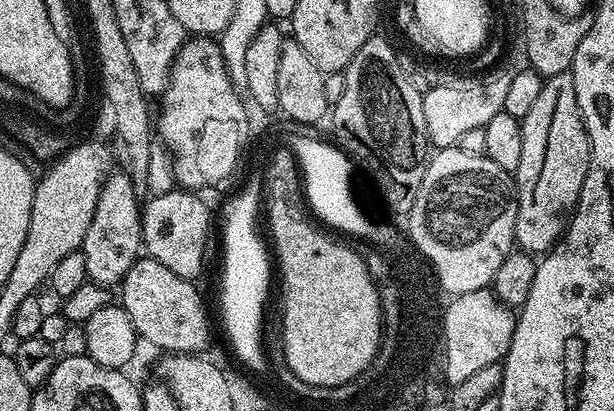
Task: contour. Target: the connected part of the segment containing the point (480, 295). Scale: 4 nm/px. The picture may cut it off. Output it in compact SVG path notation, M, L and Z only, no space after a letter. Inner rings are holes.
M492 290L472 291L452 296L449 308L443 311L443 379L456 385L467 381L478 369L492 363L501 363L509 352L513 330L517 324L514 308L500 303Z

